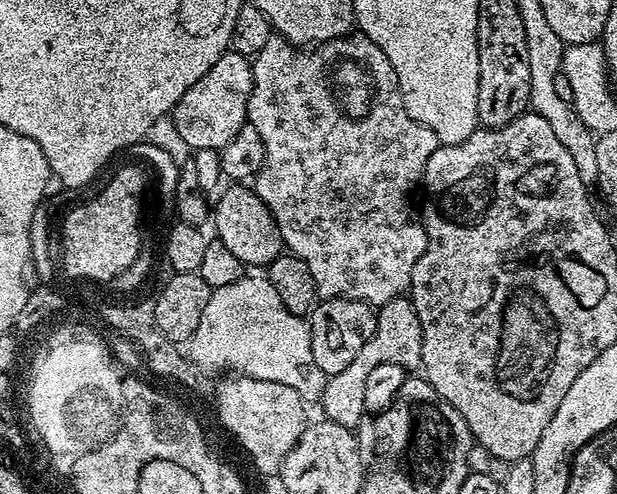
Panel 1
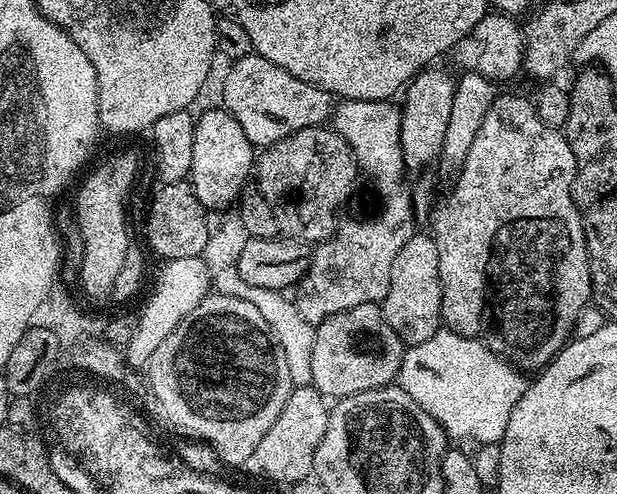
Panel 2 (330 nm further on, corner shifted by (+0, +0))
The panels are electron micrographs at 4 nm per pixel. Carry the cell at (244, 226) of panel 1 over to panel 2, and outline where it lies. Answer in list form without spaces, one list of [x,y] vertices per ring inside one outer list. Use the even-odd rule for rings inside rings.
[[[216,106],[216,108],[212,108],[209,112],[204,112],[201,116],[198,116],[196,120],[196,129],[194,130],[194,152],[190,154],[190,168],[188,170],[187,179],[190,181],[192,185],[192,192],[198,198],[198,202],[205,210],[213,210],[212,208],[222,208],[220,210],[228,210],[233,207],[237,203],[238,197],[245,187],[246,181],[244,179],[249,179],[250,173],[254,168],[254,145],[248,141],[246,138],[246,134],[242,134],[242,126],[238,126],[238,122],[234,119],[229,112],[225,112],[223,107]]]

